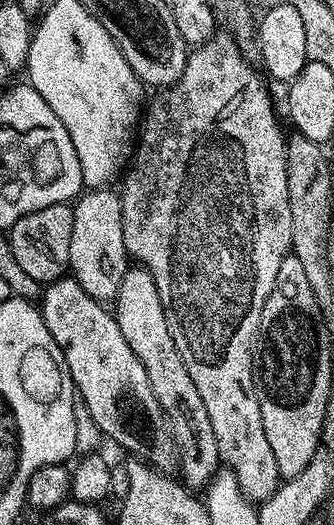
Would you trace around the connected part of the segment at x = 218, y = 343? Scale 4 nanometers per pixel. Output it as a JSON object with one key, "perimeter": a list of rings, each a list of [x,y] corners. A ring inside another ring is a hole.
{"perimeter":[[[211,40],[203,46],[193,47],[189,51],[184,72],[173,86],[165,87],[154,98],[154,103],[147,105],[144,117],[140,122],[140,133],[136,138],[136,149],[132,154],[134,170],[127,169],[121,179],[122,190],[122,231],[127,255],[135,263],[140,264],[148,272],[152,272],[152,280],[156,284],[156,292],[160,292],[160,304],[164,304],[164,316],[168,320],[168,332],[172,332],[172,340],[188,368],[188,376],[192,376],[192,384],[196,384],[196,392],[200,392],[200,400],[204,400],[204,412],[208,412],[208,420],[212,424],[212,432],[216,436],[218,457],[225,469],[231,470],[240,484],[242,494],[251,503],[261,504],[278,491],[280,475],[276,468],[276,456],[272,456],[272,448],[268,444],[268,436],[264,436],[264,420],[260,420],[260,404],[254,392],[254,335],[258,332],[258,321],[262,315],[264,304],[272,292],[272,284],[276,284],[276,272],[280,270],[280,260],[291,253],[292,213],[288,200],[288,176],[286,175],[286,144],[287,139],[278,132],[278,122],[274,119],[274,106],[266,95],[260,79],[254,70],[242,59],[239,43],[218,42]]]}

